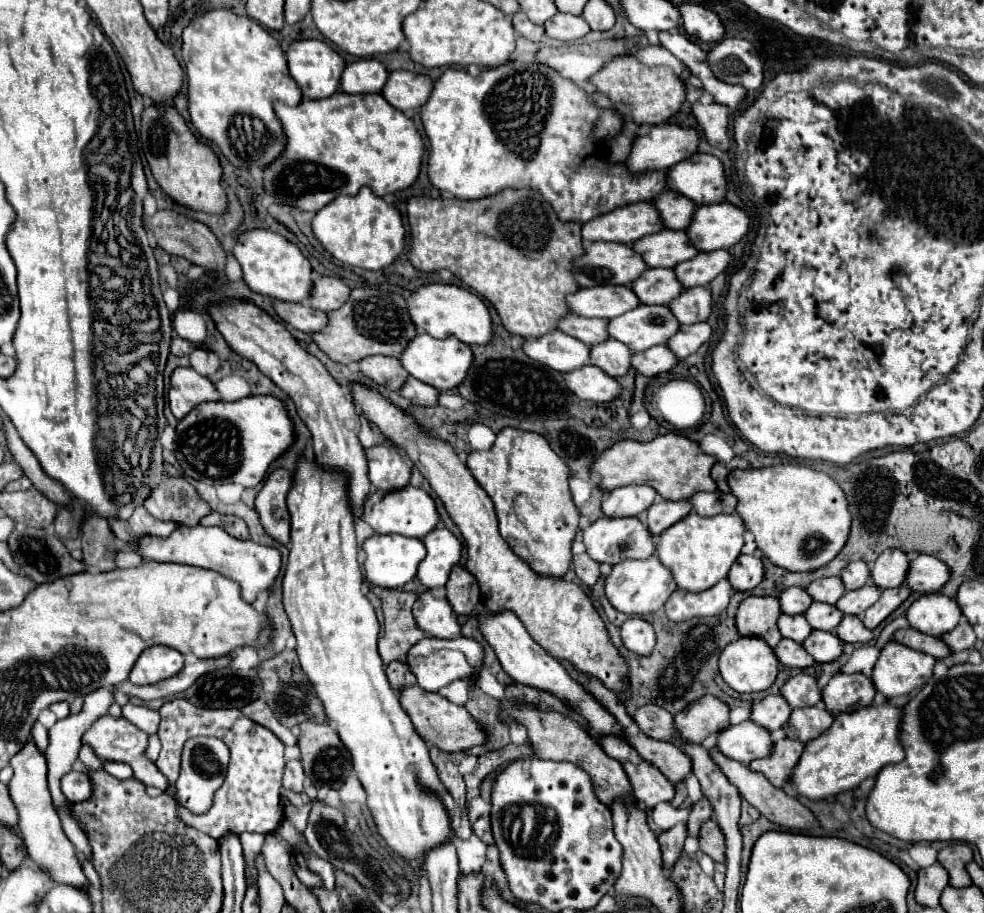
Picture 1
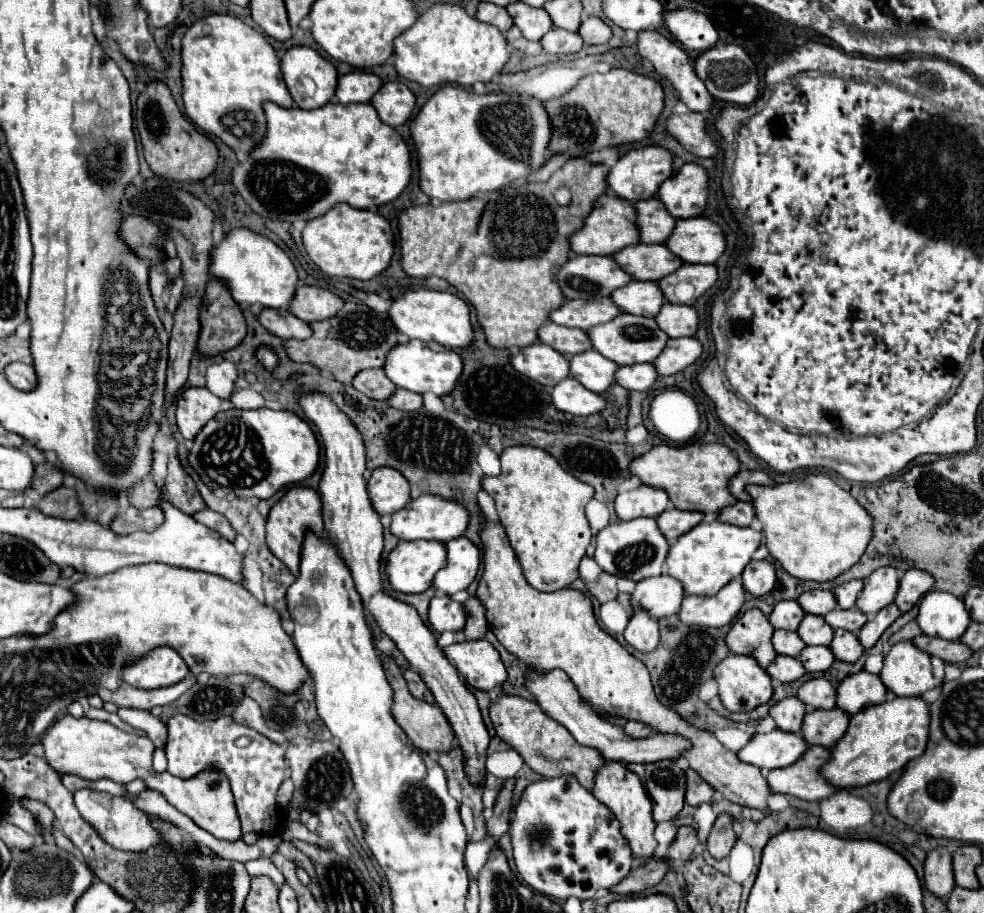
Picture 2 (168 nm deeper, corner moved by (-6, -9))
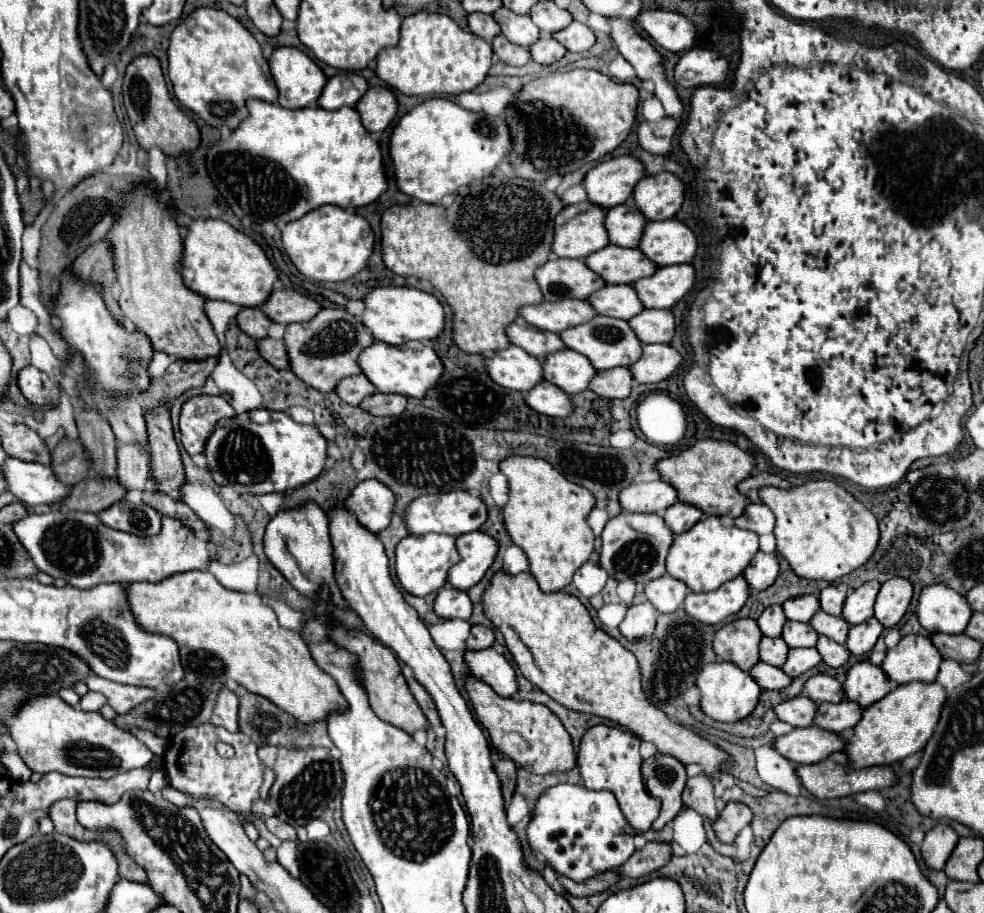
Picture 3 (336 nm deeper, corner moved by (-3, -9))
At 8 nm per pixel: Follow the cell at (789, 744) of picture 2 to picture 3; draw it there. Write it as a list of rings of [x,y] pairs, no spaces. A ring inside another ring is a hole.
[[[817,727],[793,729],[791,733],[773,741],[775,751],[793,763],[821,761],[821,757],[827,757],[827,753],[841,751],[841,745],[845,745],[841,737],[835,733],[825,733]]]

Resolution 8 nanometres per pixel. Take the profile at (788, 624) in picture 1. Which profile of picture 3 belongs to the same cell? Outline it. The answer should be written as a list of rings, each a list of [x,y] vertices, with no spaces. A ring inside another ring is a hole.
[[[763,637],[761,639],[761,661],[769,663],[769,665],[775,665],[775,667],[781,667],[787,659],[787,653],[789,653],[789,645],[785,645],[785,641],[781,637]]]

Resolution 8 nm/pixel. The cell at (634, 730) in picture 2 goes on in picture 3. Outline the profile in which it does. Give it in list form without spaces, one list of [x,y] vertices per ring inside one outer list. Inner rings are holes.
[[[595,725],[581,739],[581,745],[577,751],[577,757],[579,757],[577,767],[581,771],[581,777],[587,789],[611,791],[617,797],[619,807],[625,819],[629,821],[629,825],[635,829],[635,833],[645,833],[651,829],[651,823],[655,821],[659,813],[659,803],[655,801],[655,797],[649,797],[643,785],[641,771],[639,771],[643,761],[639,755],[639,745],[641,745],[641,739],[633,733],[627,733],[619,727]]]

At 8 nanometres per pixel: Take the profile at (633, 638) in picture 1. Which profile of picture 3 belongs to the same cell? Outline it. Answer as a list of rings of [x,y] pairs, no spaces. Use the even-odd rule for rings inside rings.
[[[639,601],[639,605],[631,605],[625,619],[619,625],[619,631],[625,639],[637,641],[647,639],[655,631],[655,609],[649,605],[649,601]]]

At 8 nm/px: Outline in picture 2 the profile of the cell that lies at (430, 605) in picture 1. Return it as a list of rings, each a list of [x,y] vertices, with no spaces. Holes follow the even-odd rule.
[[[436,595],[430,601],[430,613],[428,613],[430,625],[434,631],[462,631],[466,623],[466,613],[462,603],[454,601],[450,595]]]

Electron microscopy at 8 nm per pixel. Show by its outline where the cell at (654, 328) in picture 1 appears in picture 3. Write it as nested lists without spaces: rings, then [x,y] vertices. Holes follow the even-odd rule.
[[[597,315],[593,317],[593,321],[577,325],[573,329],[567,329],[565,333],[561,333],[561,339],[565,341],[565,345],[577,353],[583,353],[589,357],[589,361],[599,369],[613,369],[619,365],[633,365],[633,361],[625,361],[625,359],[639,359],[641,351],[643,351],[643,341],[635,335],[635,331],[631,329],[631,325],[623,319],[615,319],[615,317],[605,317],[605,315]]]

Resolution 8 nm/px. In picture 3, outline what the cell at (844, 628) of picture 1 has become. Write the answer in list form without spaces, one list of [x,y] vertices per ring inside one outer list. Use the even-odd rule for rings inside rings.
[[[821,635],[819,641],[817,641],[817,651],[821,653],[823,661],[829,665],[829,667],[841,667],[849,657],[851,653],[847,651],[845,645],[839,645],[835,641],[831,641],[829,637]]]

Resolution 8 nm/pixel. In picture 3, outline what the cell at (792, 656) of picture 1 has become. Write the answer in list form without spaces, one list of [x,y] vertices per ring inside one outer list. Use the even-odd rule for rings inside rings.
[[[763,661],[755,665],[749,675],[761,685],[761,689],[785,689],[793,681],[781,667],[767,665]]]

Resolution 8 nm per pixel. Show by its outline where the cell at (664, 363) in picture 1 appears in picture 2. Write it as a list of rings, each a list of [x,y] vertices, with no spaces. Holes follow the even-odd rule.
[[[652,363],[620,367],[614,373],[614,383],[628,391],[648,391],[648,387],[658,379]]]

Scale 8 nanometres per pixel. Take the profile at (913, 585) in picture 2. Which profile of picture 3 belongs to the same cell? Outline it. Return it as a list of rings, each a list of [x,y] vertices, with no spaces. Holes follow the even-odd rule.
[[[893,577],[885,581],[877,595],[875,619],[879,619],[885,627],[895,627],[903,619],[911,599],[913,599],[913,585],[909,579]]]

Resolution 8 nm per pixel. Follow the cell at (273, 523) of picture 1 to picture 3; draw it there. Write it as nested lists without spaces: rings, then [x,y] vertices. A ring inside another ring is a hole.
[[[307,501],[295,509],[279,511],[267,523],[265,537],[263,537],[263,549],[265,549],[267,559],[285,575],[285,579],[291,581],[291,585],[301,595],[313,598],[317,595],[317,591],[326,584],[331,587],[331,601],[339,607],[343,605],[343,597],[341,593],[337,593],[335,583],[334,561],[331,557],[333,551],[329,545],[329,519],[315,501]]]

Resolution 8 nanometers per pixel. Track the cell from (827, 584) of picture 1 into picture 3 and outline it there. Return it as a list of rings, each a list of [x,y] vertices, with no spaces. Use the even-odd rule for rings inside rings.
[[[803,595],[803,597],[787,599],[783,603],[783,609],[787,613],[787,619],[809,623],[811,617],[821,609],[821,605],[819,605],[819,599],[815,595]]]

